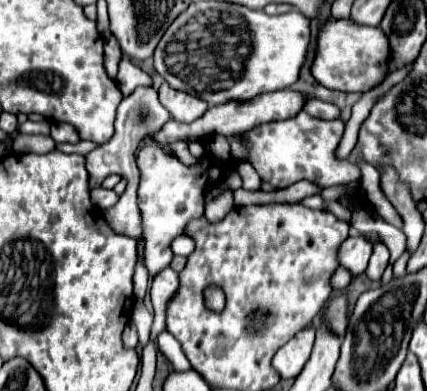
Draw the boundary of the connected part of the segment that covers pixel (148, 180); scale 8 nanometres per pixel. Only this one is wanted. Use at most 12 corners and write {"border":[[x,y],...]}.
{"border":[[230,137],[230,159],[194,165],[146,143],[138,155],[138,209],[146,269],[172,261],[170,243],[204,215],[204,189],[248,145]]}

